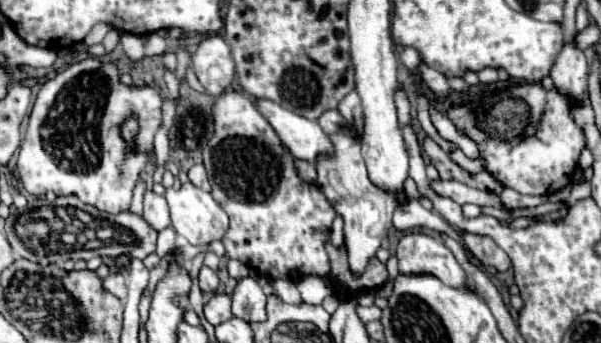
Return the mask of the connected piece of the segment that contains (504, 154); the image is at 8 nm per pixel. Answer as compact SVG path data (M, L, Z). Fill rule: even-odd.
M539 82L535 84L514 84L504 91L504 98L523 98L529 102L532 126L527 127L525 134L517 138L517 142L497 142L495 138L479 130L476 114L471 112L472 103L451 106L445 110L445 116L455 124L455 128L469 136L479 146L479 158L485 160L485 170L501 182L505 188L513 188L521 194L531 196L549 196L565 188L573 172L579 168L579 156L585 148L585 132L581 126L575 124L571 110L573 100L561 94L557 88L545 90Z

